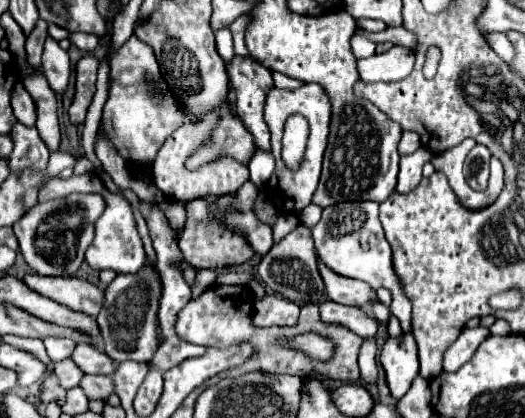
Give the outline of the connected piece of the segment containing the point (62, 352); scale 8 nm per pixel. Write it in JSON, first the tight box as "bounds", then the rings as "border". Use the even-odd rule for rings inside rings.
{"bounds":[44,338,76,362],"border":[[[44,338],[44,344],[52,362],[68,360],[76,348],[76,342],[68,338]]]}

